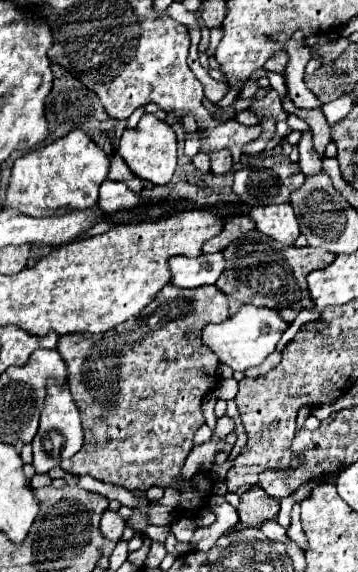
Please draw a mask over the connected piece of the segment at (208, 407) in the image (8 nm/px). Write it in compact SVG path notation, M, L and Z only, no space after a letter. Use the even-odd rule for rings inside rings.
M212 398L212 399L204 399L201 409L203 412L203 415L206 419L206 424L213 430L215 431L216 427L216 421L217 418L215 416L214 408L215 408L215 403L217 399Z

